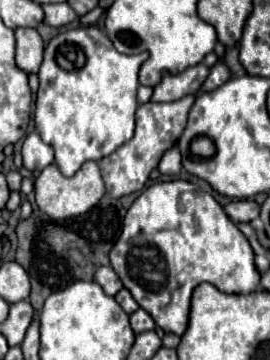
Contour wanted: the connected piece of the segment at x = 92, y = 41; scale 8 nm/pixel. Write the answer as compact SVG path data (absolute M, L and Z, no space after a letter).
M85 26L85 28L73 28L73 30L67 30L67 32L61 32L57 34L45 48L45 56L43 56L43 64L39 68L39 90L37 90L37 100L35 100L35 128L41 136L43 142L51 144L53 150L55 150L55 164L59 166L59 170L65 174L65 176L73 176L83 162L87 160L101 160L109 154L113 154L119 146L123 146L125 142L131 140L133 136L133 128L135 128L135 110L137 110L137 86L139 86L139 80L137 80L137 74L139 74L139 68L141 64L147 60L147 52L141 52L141 54L121 54L113 48L111 40L95 26Z

